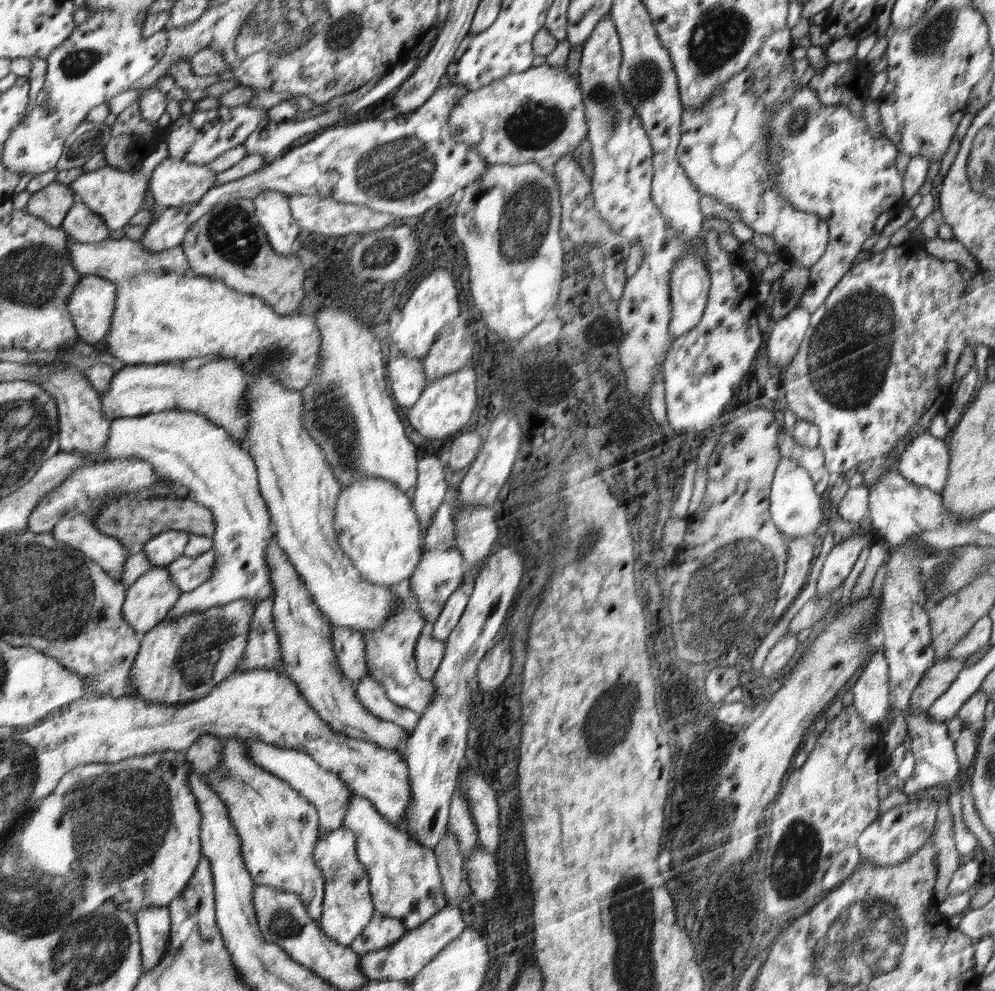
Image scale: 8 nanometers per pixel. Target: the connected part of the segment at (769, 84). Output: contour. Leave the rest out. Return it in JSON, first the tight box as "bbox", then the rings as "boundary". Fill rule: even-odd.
{"bbox":[678,57,869,268],"boundary":[[[850,57],[842,62],[829,61],[827,67],[819,73],[813,70],[811,62],[806,58],[801,60],[790,61],[789,66],[795,66],[795,71],[786,67],[776,78],[770,81],[756,81],[751,70],[744,70],[727,80],[725,84],[719,84],[715,90],[715,96],[712,96],[702,107],[694,109],[683,109],[682,121],[682,142],[678,148],[679,164],[691,178],[691,183],[695,185],[702,195],[716,196],[717,201],[728,204],[732,210],[737,210],[740,218],[746,226],[752,228],[756,234],[770,234],[770,236],[780,243],[780,240],[788,238],[788,250],[790,254],[796,254],[793,262],[800,262],[802,266],[810,268],[819,262],[824,252],[827,251],[828,245],[831,244],[831,238],[828,232],[828,223],[812,213],[804,213],[800,209],[795,209],[781,195],[778,187],[775,187],[776,168],[769,161],[768,134],[766,134],[766,117],[768,113],[775,108],[776,104],[782,101],[790,101],[803,86],[809,86],[812,90],[818,92],[820,102],[824,105],[841,105],[848,106],[852,110],[852,115],[858,115],[864,112],[862,102],[868,98],[868,72],[869,67],[864,62]],[[860,69],[860,97],[856,96],[858,90],[854,90],[856,84],[856,74]]]}

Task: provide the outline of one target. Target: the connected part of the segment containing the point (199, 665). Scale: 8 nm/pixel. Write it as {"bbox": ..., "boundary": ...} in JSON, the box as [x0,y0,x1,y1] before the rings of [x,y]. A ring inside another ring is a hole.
{"bbox":[131,600,255,704],"boundary":[[[236,600],[234,604],[214,606],[204,614],[186,614],[172,622],[163,621],[142,636],[142,649],[131,674],[131,687],[138,690],[138,697],[156,704],[187,704],[206,698],[216,686],[237,673],[238,660],[249,638],[248,627],[255,608],[248,600]]]}

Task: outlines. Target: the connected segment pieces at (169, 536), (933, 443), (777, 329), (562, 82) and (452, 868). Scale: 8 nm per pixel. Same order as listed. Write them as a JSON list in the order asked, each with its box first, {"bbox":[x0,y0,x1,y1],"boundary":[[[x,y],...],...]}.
[{"bbox":[143,531,192,567],"boundary":[[[168,531],[149,540],[143,548],[156,567],[167,567],[185,555],[192,540],[191,532]]]},{"bbox":[897,432,951,495],"boundary":[[[923,432],[898,458],[897,470],[906,480],[918,486],[926,486],[941,495],[949,478],[951,464],[947,445],[948,440]]]},{"bbox":[767,306,810,366],"boundary":[[[797,306],[769,330],[767,356],[778,365],[788,366],[803,342],[810,320],[810,311]]]},{"bbox":[448,63,588,169],"boundary":[[[546,63],[527,71],[511,73],[492,84],[475,91],[468,91],[448,116],[448,128],[456,142],[474,147],[489,165],[524,165],[526,162],[550,169],[563,156],[573,154],[588,136],[587,112],[584,112],[584,94],[580,76],[566,72],[566,66],[553,67]]]},{"bbox":[433,822,464,907],"boundary":[[[448,822],[443,839],[440,839],[438,846],[433,848],[438,858],[439,872],[442,874],[445,896],[448,896],[448,904],[452,907],[463,906],[464,896],[461,890],[464,870],[463,856],[459,847],[459,840],[452,832],[451,823]]]}]

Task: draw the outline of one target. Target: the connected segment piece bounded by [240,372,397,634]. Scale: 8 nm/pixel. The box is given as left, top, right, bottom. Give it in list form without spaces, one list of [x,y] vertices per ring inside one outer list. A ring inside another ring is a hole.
[[[269,372],[250,374],[250,378],[249,388],[240,401],[247,406],[249,416],[249,430],[242,443],[243,446],[248,446],[246,450],[251,453],[258,466],[259,488],[270,509],[271,521],[276,532],[274,537],[285,550],[300,579],[307,585],[315,604],[329,619],[331,625],[350,628],[358,634],[362,631],[374,631],[396,611],[397,598],[390,592],[388,586],[364,580],[354,561],[339,544],[334,526],[337,500],[341,495],[342,485],[336,480],[335,473],[327,463],[319,444],[316,444],[314,437],[303,427],[304,397],[299,390],[284,388]]]

